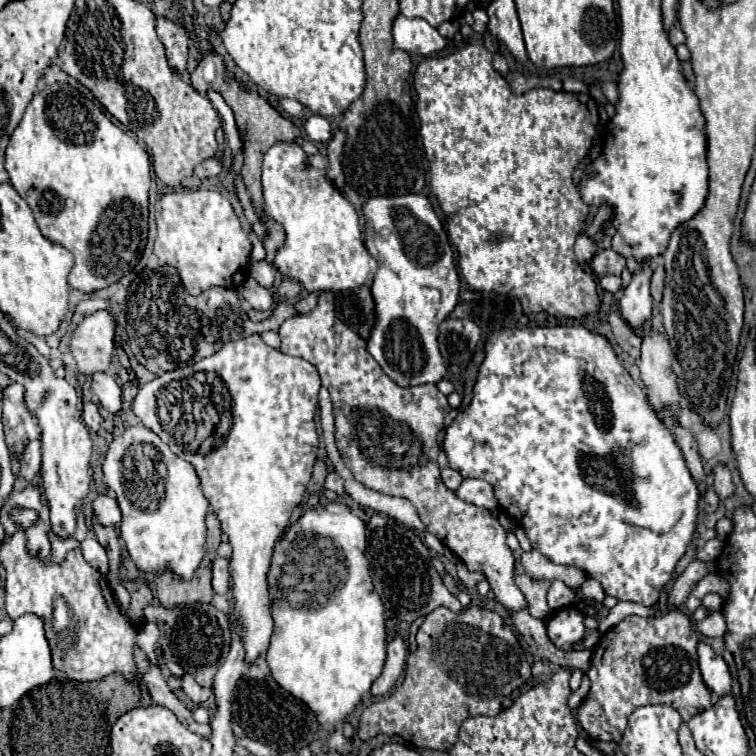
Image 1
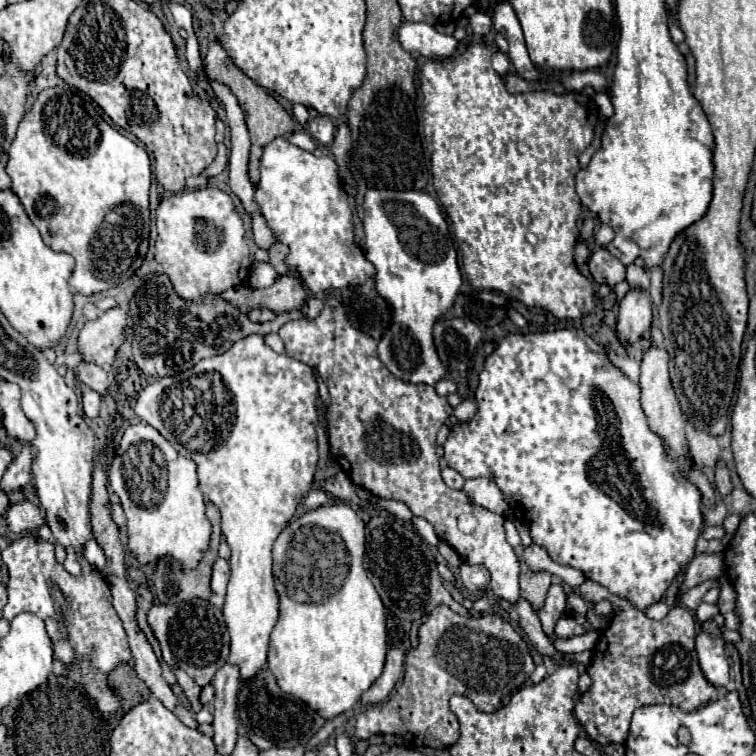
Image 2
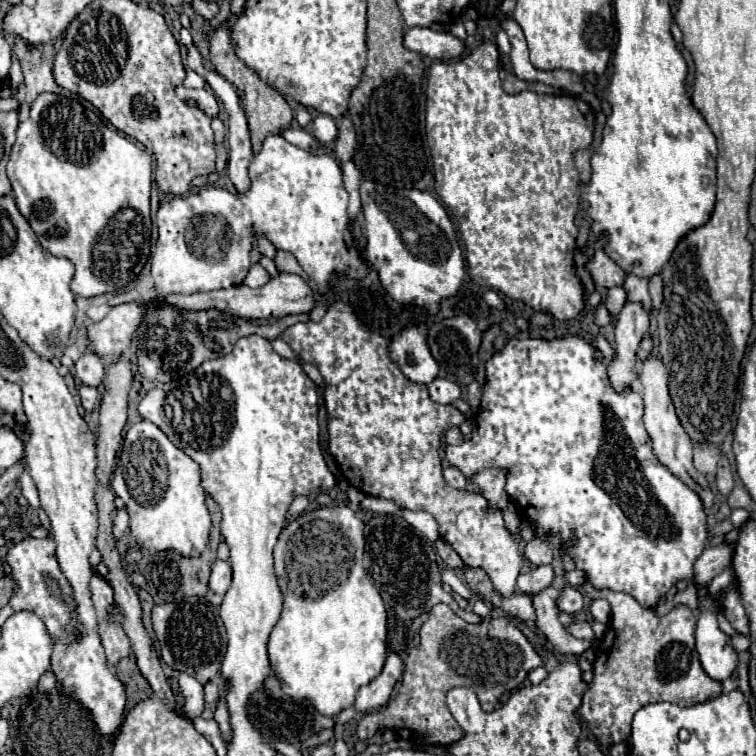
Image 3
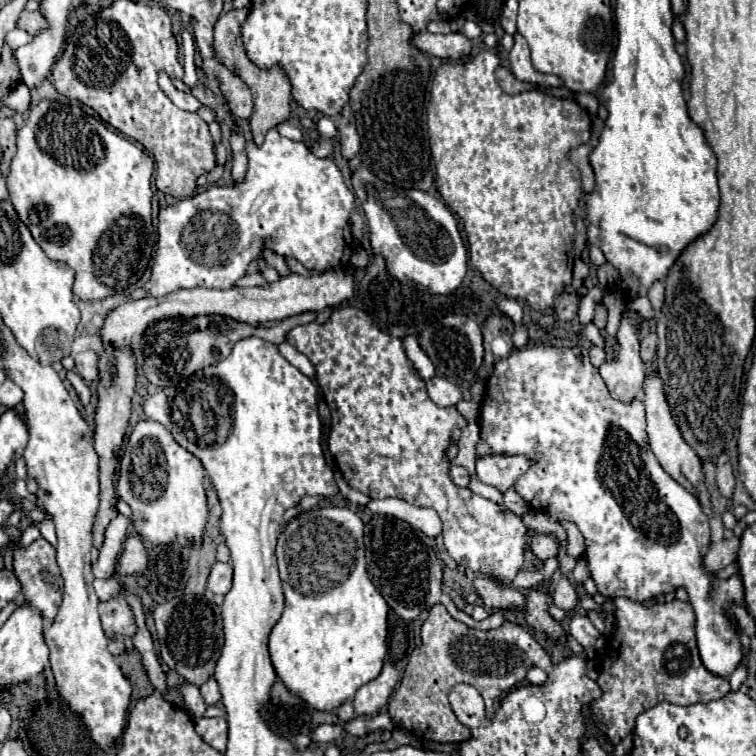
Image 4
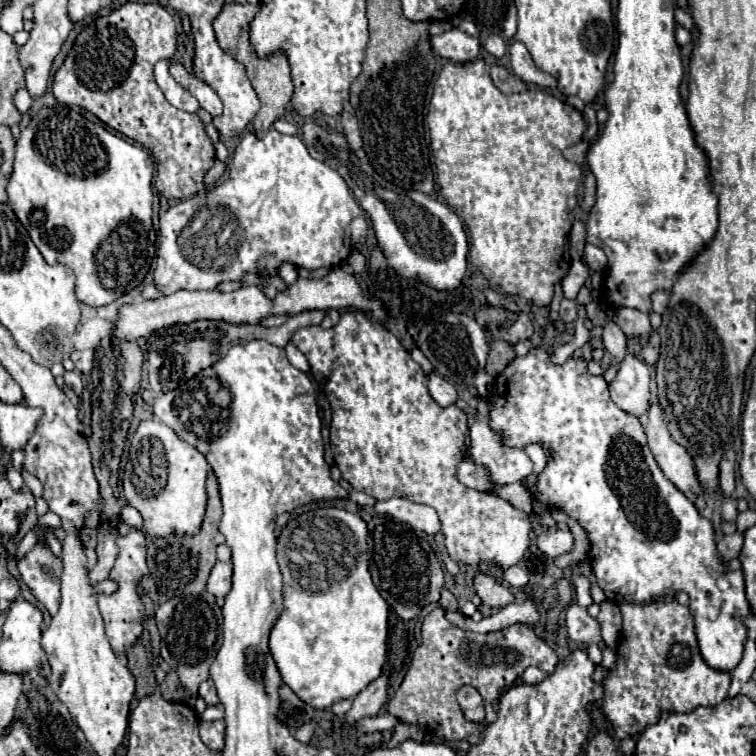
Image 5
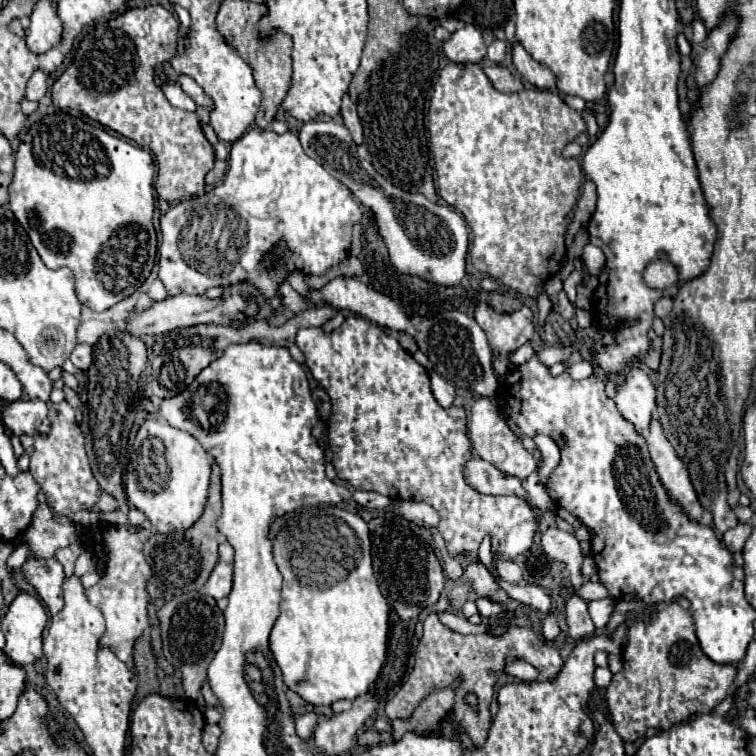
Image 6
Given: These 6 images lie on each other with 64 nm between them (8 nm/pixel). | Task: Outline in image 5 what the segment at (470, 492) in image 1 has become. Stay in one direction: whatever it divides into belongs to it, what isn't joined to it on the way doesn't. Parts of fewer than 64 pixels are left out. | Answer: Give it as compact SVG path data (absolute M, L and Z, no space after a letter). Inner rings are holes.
M480 398L478 404L476 404L476 416L470 422L470 442L472 442L470 454L472 454L472 460L476 464L484 464L492 472L492 480L496 480L496 484L500 484L500 486L516 482L516 480L524 480L532 472L532 460L528 458L528 454L522 448L510 448L508 444L504 444L502 434L496 432L490 426L488 412L490 412L488 398Z

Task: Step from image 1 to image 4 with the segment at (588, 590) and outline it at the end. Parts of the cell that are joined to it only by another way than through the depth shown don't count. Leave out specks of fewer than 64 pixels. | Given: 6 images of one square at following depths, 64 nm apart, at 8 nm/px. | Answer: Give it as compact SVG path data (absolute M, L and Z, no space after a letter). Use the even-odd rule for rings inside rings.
M620 598L614 604L618 608L618 636L614 632L612 642L610 638L606 640L598 678L602 696L592 702L592 712L612 744L632 734L636 718L658 702L692 706L720 700L730 692L728 678L708 672L700 660L694 636L696 618L690 602L640 604Z

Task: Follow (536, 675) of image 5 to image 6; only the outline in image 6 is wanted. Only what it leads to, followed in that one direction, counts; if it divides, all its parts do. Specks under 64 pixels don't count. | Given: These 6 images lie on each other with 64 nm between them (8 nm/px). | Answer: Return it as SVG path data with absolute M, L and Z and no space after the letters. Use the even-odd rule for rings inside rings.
M516 658L516 660L506 662L504 674L510 676L510 678L524 680L524 682L532 682L532 680L538 678L538 670L536 670L534 666L530 666L530 664L528 664L526 660L522 660L522 658Z

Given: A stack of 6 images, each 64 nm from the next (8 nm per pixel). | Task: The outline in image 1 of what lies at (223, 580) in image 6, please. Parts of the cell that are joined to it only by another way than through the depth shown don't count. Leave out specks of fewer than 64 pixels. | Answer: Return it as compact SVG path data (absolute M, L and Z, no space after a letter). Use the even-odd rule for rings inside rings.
M216 558L212 564L212 588L216 594L226 594L230 584L230 570L226 558Z

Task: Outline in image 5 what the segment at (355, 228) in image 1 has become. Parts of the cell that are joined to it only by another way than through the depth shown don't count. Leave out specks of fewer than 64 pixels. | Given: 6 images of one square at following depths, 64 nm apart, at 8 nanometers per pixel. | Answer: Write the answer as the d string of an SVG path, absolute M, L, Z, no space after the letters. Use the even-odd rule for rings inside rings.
M268 130L264 134L264 138L258 138L254 132L246 132L234 150L232 164L230 164L230 178L224 184L208 190L206 204L202 204L202 200L190 198L190 200L178 202L176 206L168 208L160 216L160 246L158 246L158 258L156 258L156 267L153 272L154 282L158 284L158 288L164 294L174 294L178 290L214 290L220 282L238 282L242 278L242 274L248 274L248 272L260 274L262 278L268 278L270 274L276 274L284 262L290 262L296 268L306 268L306 270L318 270L324 266L326 268L338 266L350 254L350 222L358 216L362 216L362 208L358 206L348 184L342 180L342 176L338 172L334 172L326 164L314 160L298 136L284 136L276 130Z

